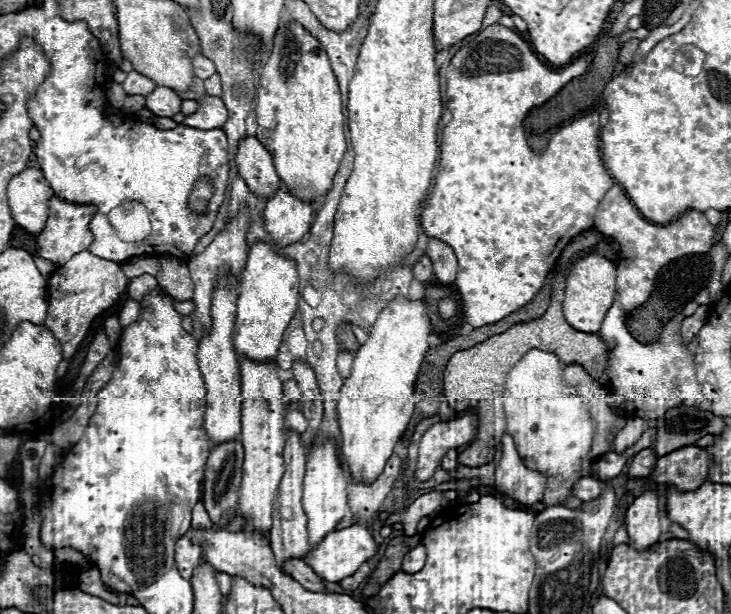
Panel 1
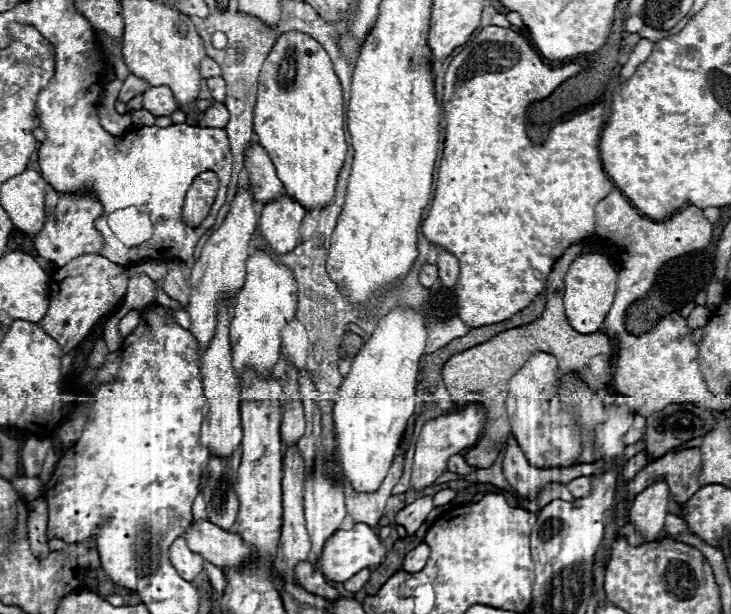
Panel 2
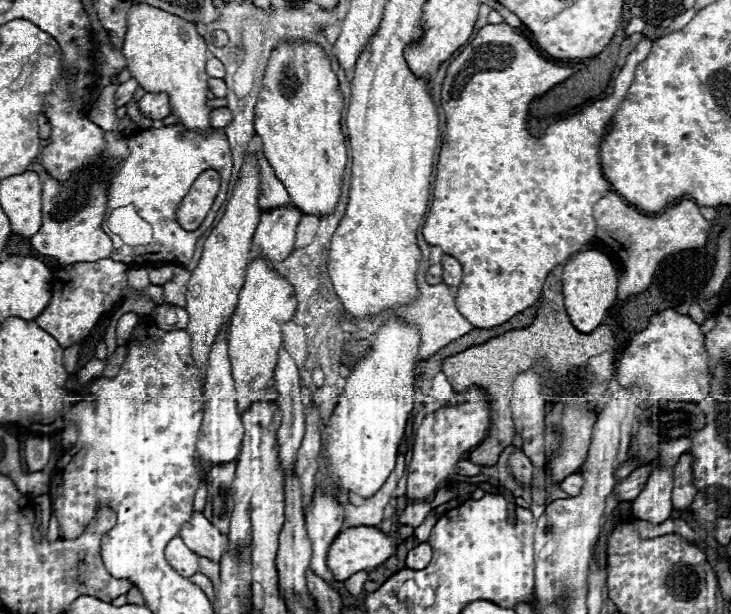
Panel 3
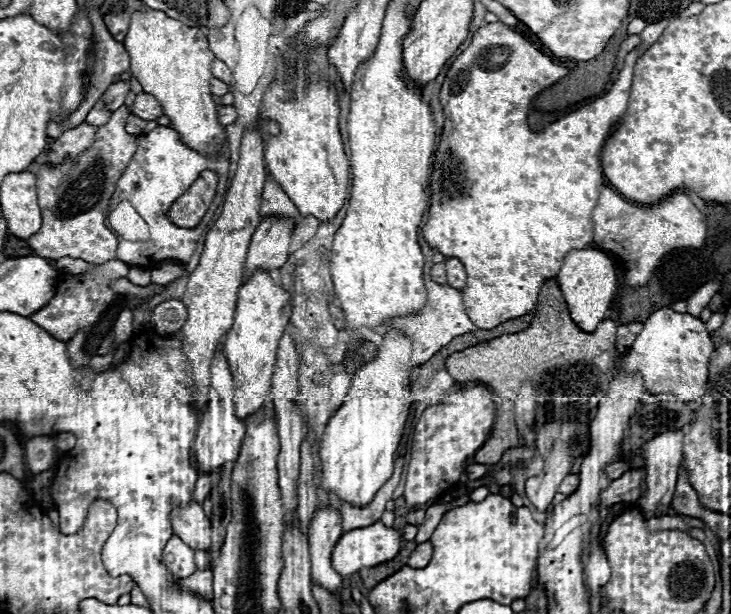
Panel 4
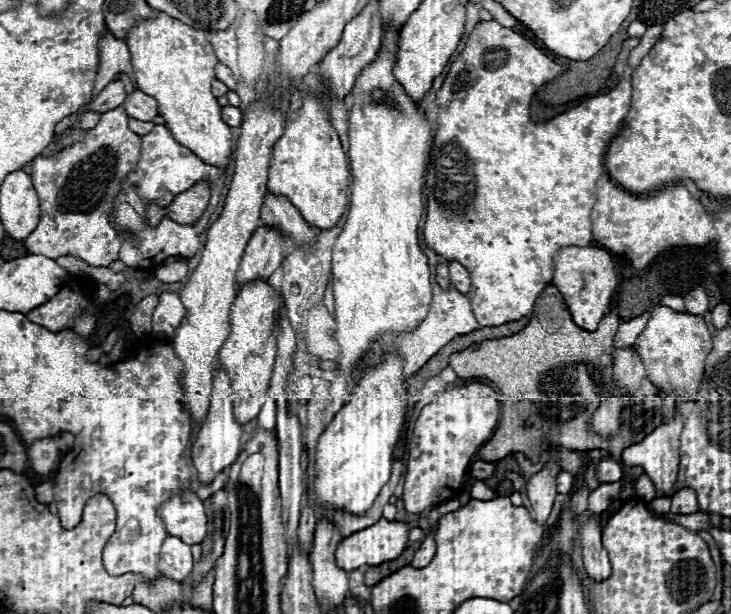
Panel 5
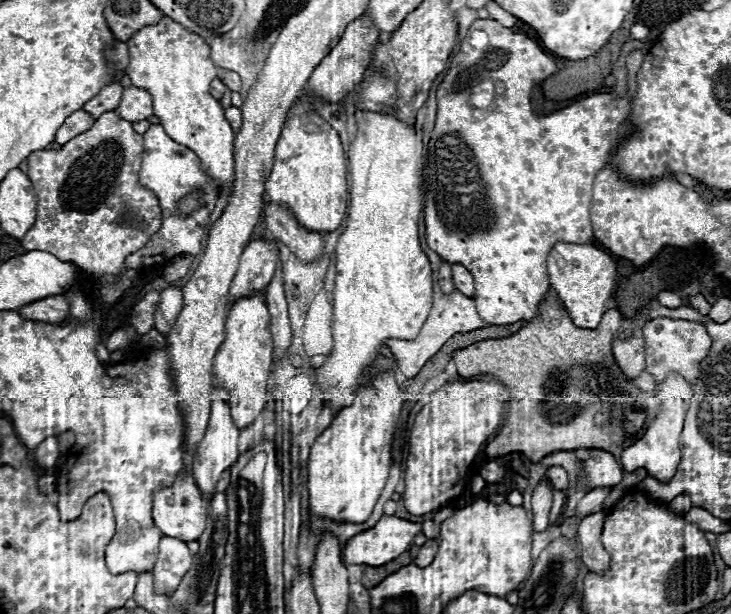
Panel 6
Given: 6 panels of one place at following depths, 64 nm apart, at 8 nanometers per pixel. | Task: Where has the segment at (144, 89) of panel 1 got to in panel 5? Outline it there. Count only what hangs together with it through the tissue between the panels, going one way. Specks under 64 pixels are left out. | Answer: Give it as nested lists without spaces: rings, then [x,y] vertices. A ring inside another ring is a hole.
[[[110,82],[90,104],[88,104],[88,110],[92,112],[108,112],[108,110],[114,110],[118,108],[126,98],[126,92],[124,92],[124,84],[122,82]]]

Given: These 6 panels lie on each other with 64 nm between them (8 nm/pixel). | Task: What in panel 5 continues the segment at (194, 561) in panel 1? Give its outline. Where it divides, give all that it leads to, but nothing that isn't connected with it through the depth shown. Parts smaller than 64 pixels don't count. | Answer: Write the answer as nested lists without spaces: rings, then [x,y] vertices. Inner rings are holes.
[[[168,536],[160,550],[160,562],[158,562],[160,576],[174,582],[182,582],[190,574],[192,566],[194,560],[192,560],[190,546],[176,536]]]

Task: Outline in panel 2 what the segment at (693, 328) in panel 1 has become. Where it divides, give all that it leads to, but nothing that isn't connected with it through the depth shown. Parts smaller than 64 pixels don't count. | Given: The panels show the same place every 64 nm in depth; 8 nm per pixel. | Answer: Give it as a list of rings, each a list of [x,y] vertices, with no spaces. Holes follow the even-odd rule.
[[[696,306],[696,308],[692,310],[692,314],[688,316],[688,326],[692,326],[692,328],[702,328],[702,326],[708,324],[710,316],[712,316],[712,312],[710,312],[706,306]]]

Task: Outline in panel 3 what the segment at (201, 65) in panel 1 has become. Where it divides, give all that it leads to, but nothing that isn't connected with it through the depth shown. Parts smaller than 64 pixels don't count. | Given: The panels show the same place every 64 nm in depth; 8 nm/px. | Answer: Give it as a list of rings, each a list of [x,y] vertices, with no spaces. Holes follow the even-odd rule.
[[[210,58],[210,60],[208,60],[206,72],[208,72],[212,78],[226,78],[226,70],[224,70],[222,62],[216,60],[216,58]]]

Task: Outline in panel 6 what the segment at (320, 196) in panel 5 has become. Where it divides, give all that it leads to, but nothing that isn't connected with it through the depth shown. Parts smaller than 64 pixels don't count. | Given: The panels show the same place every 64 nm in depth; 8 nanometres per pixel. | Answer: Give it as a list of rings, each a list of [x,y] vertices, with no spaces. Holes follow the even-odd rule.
[[[296,102],[284,122],[272,172],[266,180],[266,198],[272,204],[286,206],[298,224],[312,232],[334,232],[346,216],[346,158],[340,136],[314,110],[306,110],[304,102]]]

